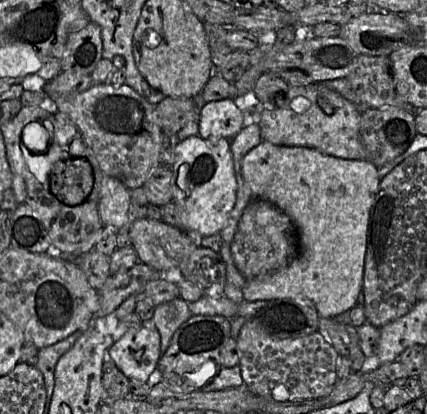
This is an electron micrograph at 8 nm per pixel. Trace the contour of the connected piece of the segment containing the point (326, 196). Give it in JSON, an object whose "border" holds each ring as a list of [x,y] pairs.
{"border":[[[261,141],[244,156],[241,170],[252,197],[266,200],[287,214],[298,236],[298,254],[287,266],[247,280],[242,289],[244,300],[305,299],[325,318],[350,311],[363,291],[370,212],[381,182],[378,168],[369,160],[343,159],[310,147]]]}

